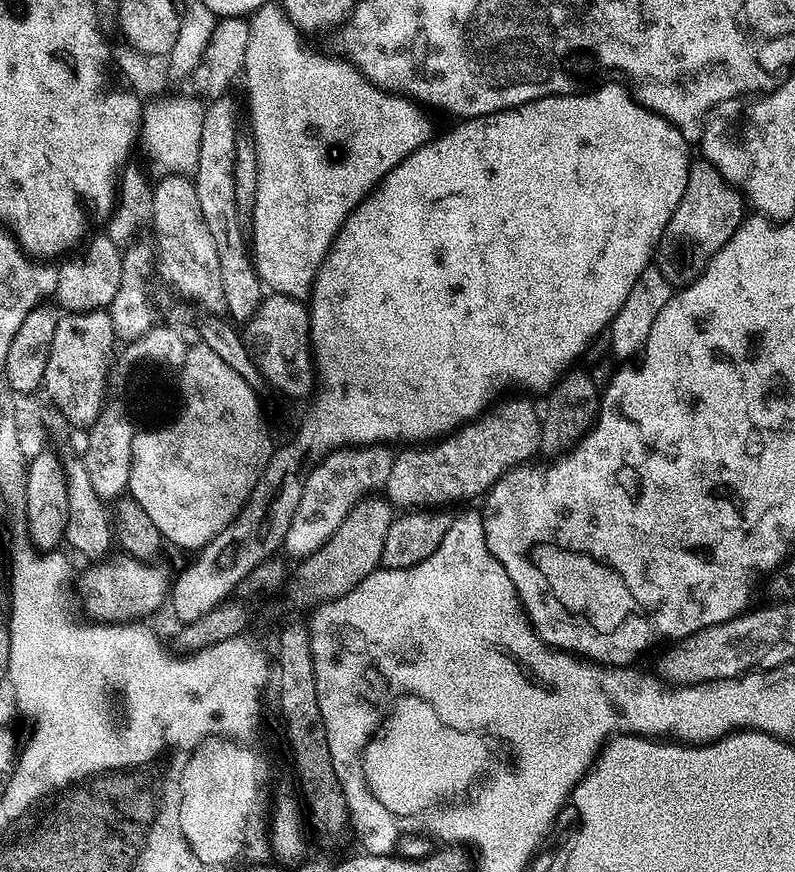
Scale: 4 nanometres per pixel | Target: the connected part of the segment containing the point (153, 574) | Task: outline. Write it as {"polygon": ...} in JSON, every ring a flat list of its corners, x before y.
{"polygon":[[116,554,113,560,101,559,93,568,88,568,80,576,80,600,88,611,89,621,101,625,123,624,143,621,143,616,156,612,160,603,170,596,170,576,156,564,135,560,127,554]]}

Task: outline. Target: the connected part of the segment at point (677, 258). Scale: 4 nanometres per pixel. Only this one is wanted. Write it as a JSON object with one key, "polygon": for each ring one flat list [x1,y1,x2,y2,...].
{"polygon":[[703,158,693,159,688,165,686,190,682,190,682,202,678,210,670,214,666,230,656,247,654,266,674,286,693,284,706,270,706,266,726,246,726,242,740,229,746,219,746,201,738,189,714,166]]}

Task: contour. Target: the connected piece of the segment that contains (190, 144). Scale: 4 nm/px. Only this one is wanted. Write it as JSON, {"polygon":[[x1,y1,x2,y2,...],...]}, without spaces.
{"polygon":[[159,95,143,107,138,137,140,150,158,178,195,173,201,146,205,105,192,96,168,95]]}

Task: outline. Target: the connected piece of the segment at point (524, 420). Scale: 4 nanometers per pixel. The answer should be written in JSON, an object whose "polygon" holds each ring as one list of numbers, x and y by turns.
{"polygon":[[520,399,524,400,497,403,472,423,427,446,408,446,405,452,397,451,390,478,386,478,382,489,388,503,396,510,440,510,452,506,448,504,483,497,511,468,531,461,531,456,541,451,542,416,528,401,531,399]]}

